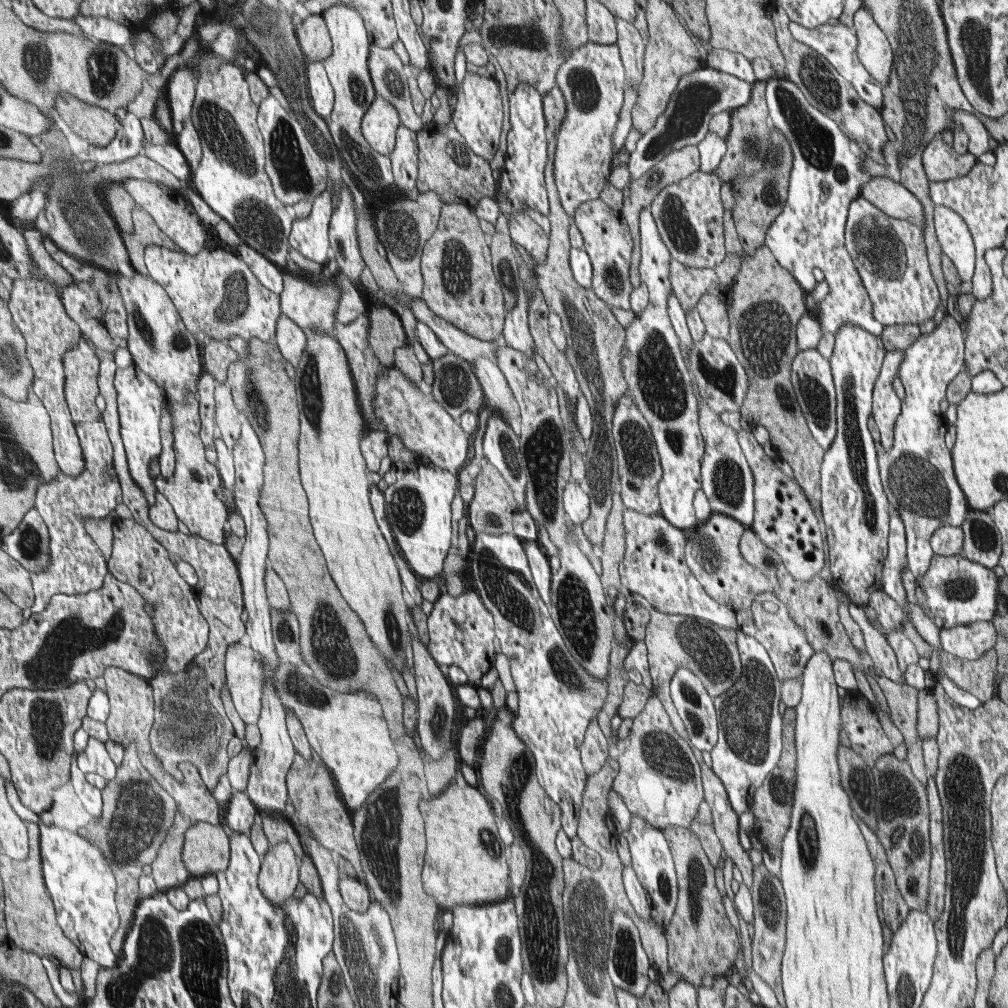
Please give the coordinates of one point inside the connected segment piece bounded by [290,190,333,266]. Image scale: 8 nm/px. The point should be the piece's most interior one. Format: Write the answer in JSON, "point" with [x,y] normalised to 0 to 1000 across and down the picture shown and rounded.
{"point":[308,233]}

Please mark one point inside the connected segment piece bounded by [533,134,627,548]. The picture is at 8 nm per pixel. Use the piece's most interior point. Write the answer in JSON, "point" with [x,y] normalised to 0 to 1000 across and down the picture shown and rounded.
{"point":[585,322]}

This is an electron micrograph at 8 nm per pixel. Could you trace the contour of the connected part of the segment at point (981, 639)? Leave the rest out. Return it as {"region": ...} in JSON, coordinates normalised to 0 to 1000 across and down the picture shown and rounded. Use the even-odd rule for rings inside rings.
{"region":[[[966,617],[933,624],[935,644],[946,654],[968,654],[986,645],[989,627],[985,618]]]}

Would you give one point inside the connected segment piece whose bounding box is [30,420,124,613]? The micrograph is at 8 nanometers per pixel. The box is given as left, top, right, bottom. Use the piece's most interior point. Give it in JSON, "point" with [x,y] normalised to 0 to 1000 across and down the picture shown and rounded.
{"point":[76,561]}

